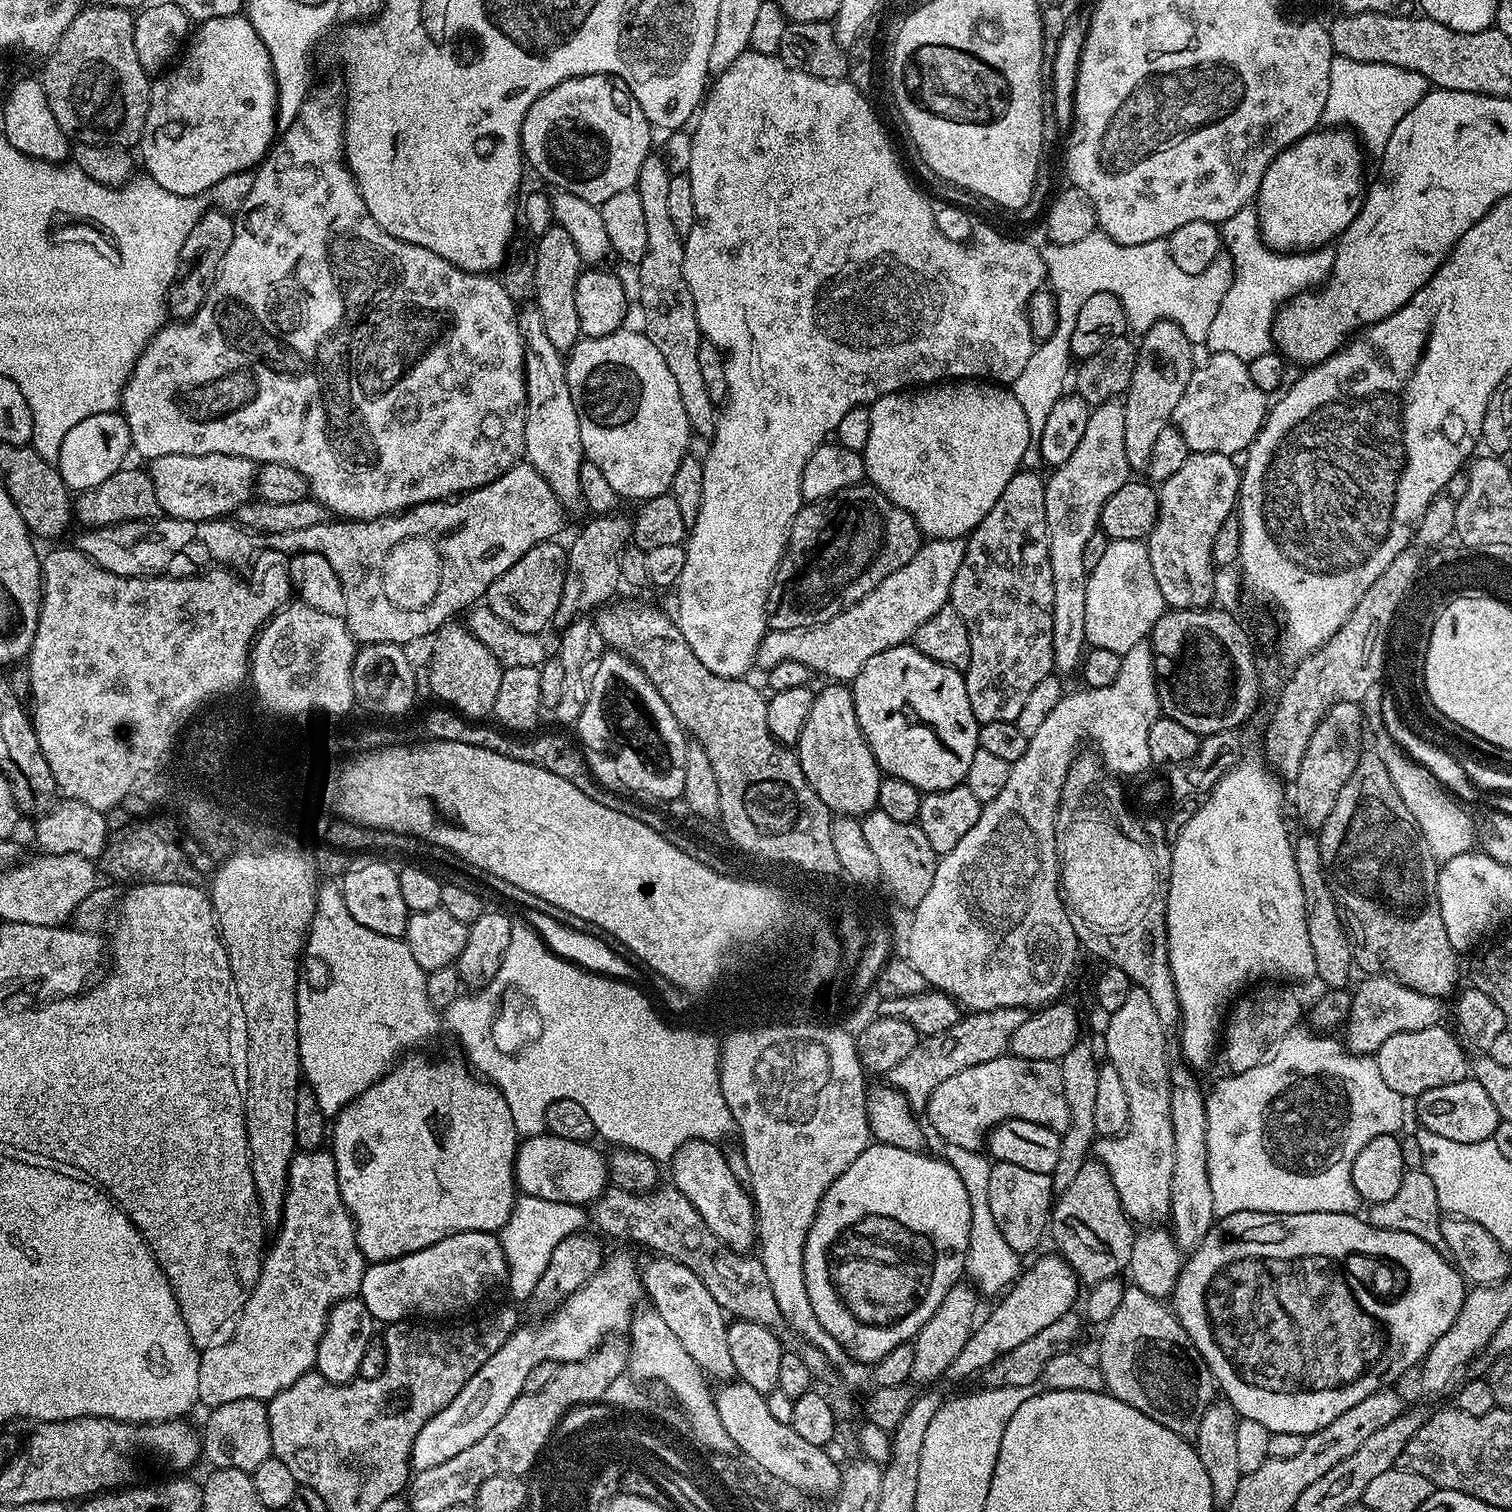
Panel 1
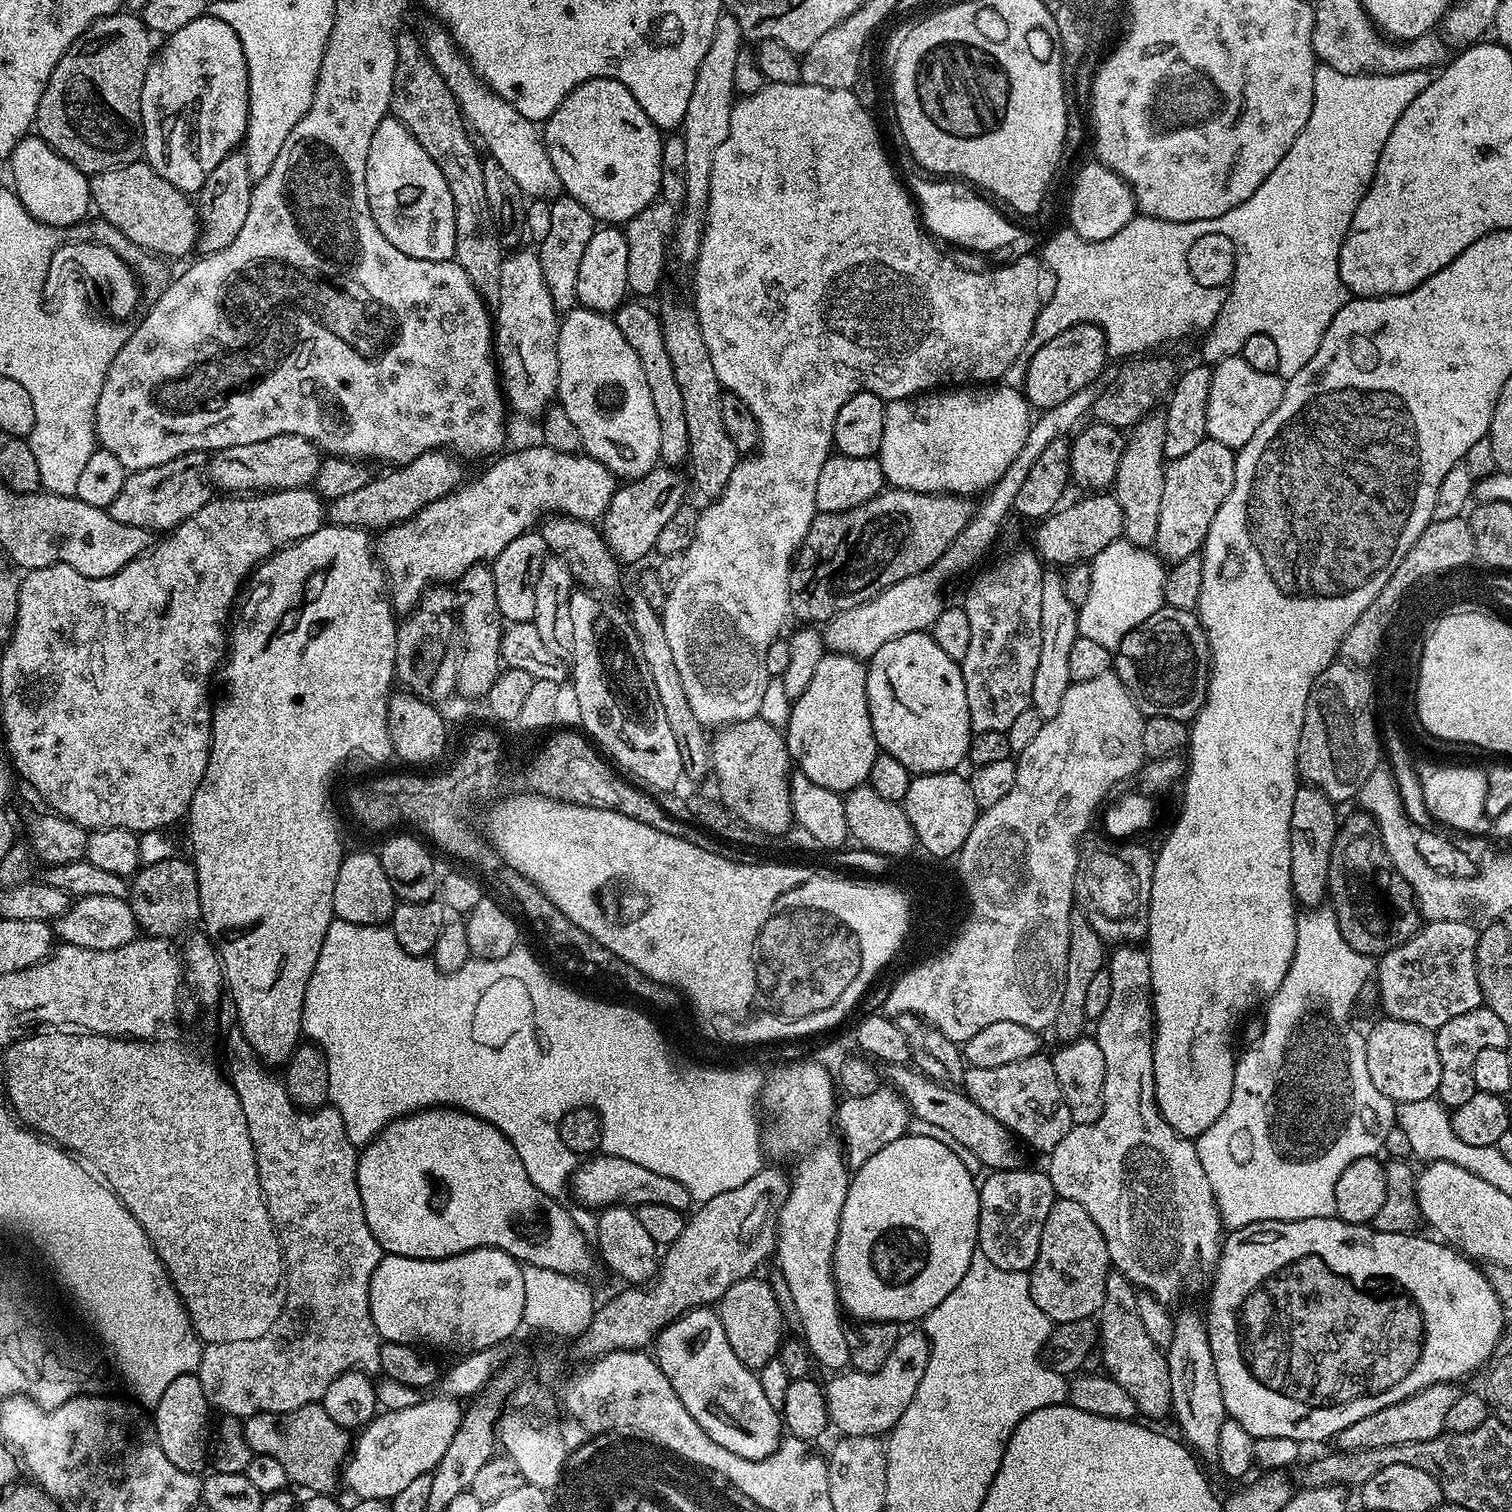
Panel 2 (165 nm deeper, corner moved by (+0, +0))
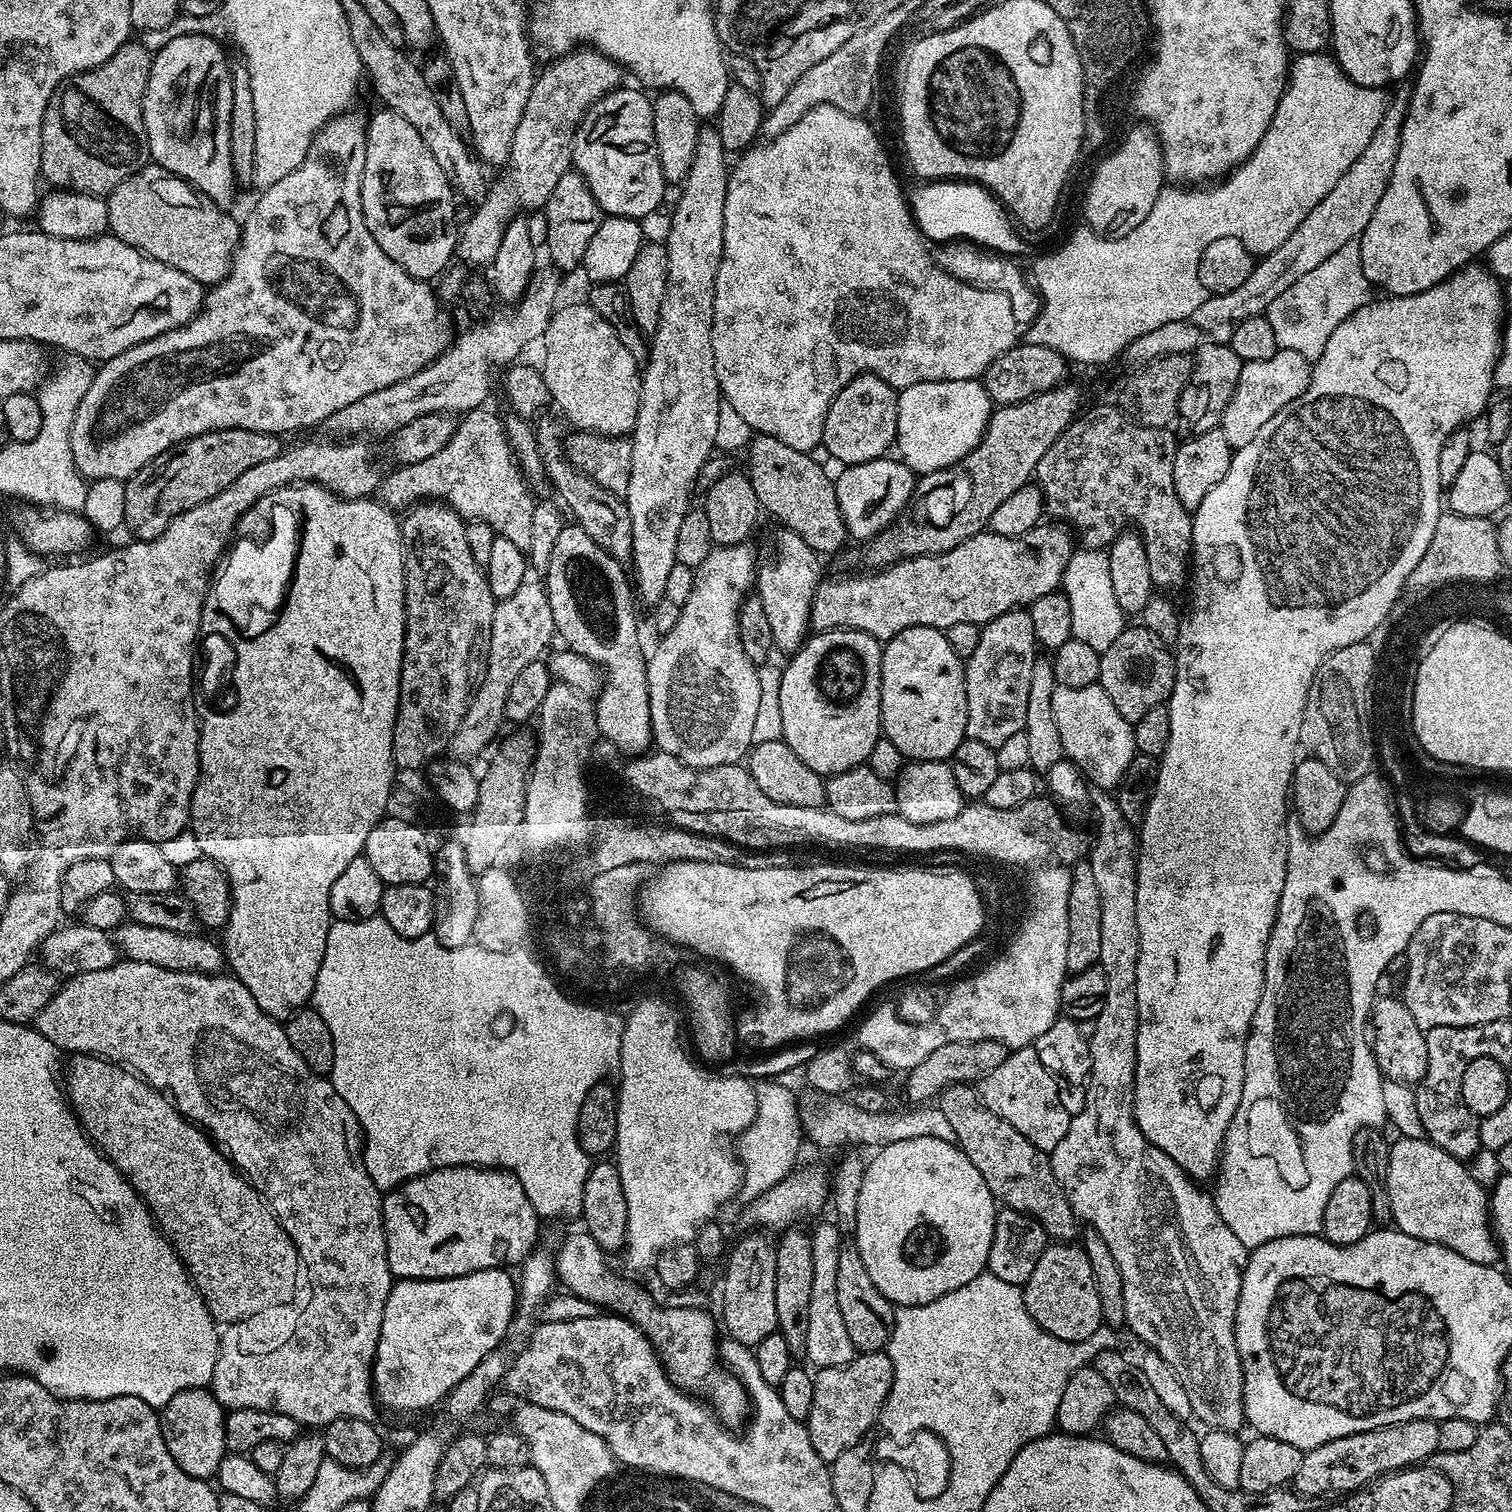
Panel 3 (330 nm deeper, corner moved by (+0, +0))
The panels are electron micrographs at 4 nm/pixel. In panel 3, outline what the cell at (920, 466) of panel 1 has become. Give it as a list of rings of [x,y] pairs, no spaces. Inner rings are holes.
[[[979,379],[918,382],[898,392],[895,451],[913,474],[937,472],[957,464],[980,445],[994,405]]]

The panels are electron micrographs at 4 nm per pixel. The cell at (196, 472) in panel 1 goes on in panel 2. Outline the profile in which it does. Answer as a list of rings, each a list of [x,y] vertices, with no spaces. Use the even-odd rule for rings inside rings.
[[[278,434],[274,438],[266,438],[266,442],[250,442],[246,446],[230,446],[220,449],[219,452],[211,453],[206,471],[209,481],[225,493],[255,494],[274,492],[278,488],[303,488],[311,485],[316,479],[321,459],[320,449],[306,438],[298,434]]]

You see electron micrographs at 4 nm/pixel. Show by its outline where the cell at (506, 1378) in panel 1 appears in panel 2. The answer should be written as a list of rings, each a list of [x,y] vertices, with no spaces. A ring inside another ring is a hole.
[[[421,1399],[418,1406],[397,1412],[381,1411],[363,1428],[360,1438],[351,1445],[350,1455],[342,1469],[342,1480],[361,1500],[391,1501],[414,1478],[427,1476],[442,1462],[446,1446],[460,1425],[462,1408],[455,1400]]]

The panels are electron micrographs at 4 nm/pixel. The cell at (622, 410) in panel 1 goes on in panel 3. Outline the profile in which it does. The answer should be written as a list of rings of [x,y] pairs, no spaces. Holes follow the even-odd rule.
[[[587,302],[568,304],[565,308],[563,305],[553,312],[542,337],[543,344],[542,371],[548,394],[564,411],[563,419],[581,432],[627,437],[638,418],[642,368],[634,354],[618,342],[614,326]]]

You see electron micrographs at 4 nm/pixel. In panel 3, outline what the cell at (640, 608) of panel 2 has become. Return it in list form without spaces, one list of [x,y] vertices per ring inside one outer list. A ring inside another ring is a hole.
[[[541,415],[535,425],[538,451],[544,460],[544,473],[547,481],[552,482],[553,488],[561,496],[559,499],[562,501],[567,515],[578,527],[586,530],[586,534],[590,534],[590,538],[594,538],[594,542],[598,542],[598,546],[602,546],[602,550],[606,550],[618,561],[631,561],[634,530],[630,530],[630,510],[625,497],[615,496],[610,490],[598,486],[598,482],[594,482],[585,472],[572,465],[566,455],[565,425],[559,419],[556,421],[554,417],[548,415]]]

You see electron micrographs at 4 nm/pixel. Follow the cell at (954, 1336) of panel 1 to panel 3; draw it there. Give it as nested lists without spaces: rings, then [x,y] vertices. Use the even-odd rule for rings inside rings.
[[[887,1351],[862,1352],[853,1358],[846,1366],[837,1368],[822,1368],[814,1376],[814,1403],[810,1405],[810,1414],[806,1427],[810,1434],[810,1442],[814,1442],[814,1450],[826,1462],[834,1461],[840,1454],[850,1450],[865,1439],[864,1435],[873,1427],[877,1427],[880,1411],[886,1398],[892,1392],[892,1379],[894,1370]]]

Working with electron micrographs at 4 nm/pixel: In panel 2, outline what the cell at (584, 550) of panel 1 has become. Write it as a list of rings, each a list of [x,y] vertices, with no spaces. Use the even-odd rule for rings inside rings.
[[[657,466],[645,476],[629,479],[617,487],[602,517],[604,540],[608,543],[608,549],[616,555],[617,561],[624,563],[625,560],[632,564],[655,549],[662,526],[666,526],[666,521],[686,503],[684,480],[680,474],[677,469]]]

